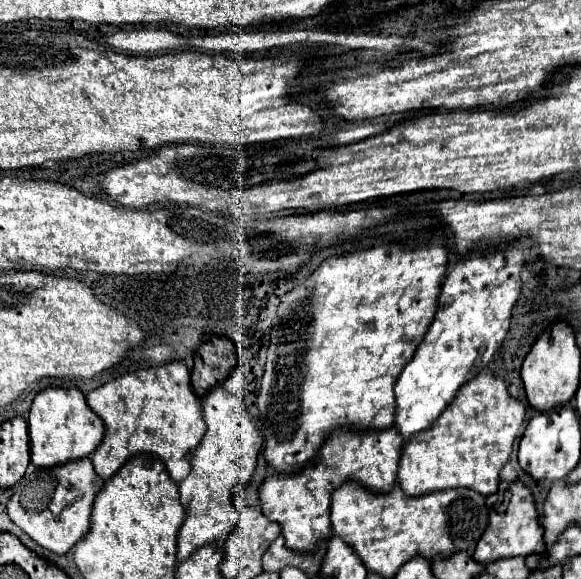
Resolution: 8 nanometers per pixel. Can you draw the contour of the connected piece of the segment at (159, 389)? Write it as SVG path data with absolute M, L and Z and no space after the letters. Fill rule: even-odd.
M170 362L158 368L136 370L120 376L86 396L88 406L102 418L106 436L102 444L90 454L96 474L110 480L128 458L148 452L156 454L170 478L178 484L190 470L190 456L200 444L206 424L202 420L200 400L190 386L190 372L184 362Z

